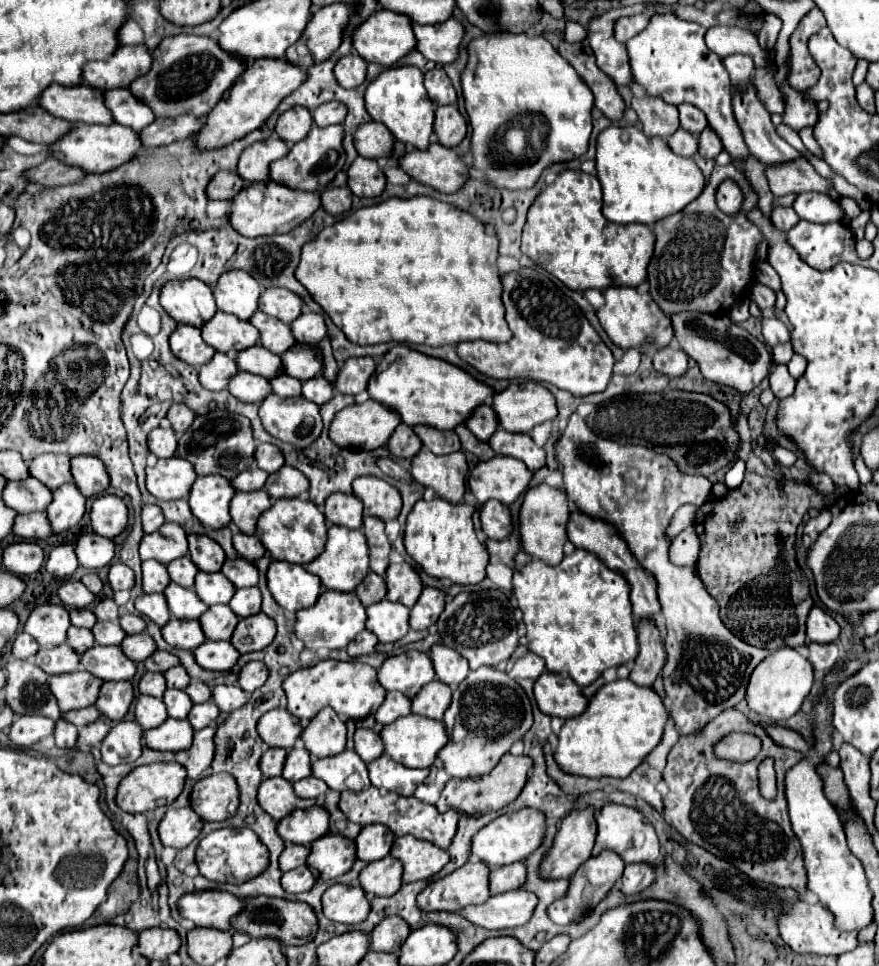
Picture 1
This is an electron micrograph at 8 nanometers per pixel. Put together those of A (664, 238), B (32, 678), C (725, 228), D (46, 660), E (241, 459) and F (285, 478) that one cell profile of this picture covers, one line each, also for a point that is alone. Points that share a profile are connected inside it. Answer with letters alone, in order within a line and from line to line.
A C
B
D
E
F

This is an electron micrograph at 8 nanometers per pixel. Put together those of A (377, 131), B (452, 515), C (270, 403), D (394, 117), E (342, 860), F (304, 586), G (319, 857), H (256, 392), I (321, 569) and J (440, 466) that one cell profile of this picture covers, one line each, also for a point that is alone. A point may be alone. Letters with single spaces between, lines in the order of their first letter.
A
B
C
D
E G
F
H
I
J

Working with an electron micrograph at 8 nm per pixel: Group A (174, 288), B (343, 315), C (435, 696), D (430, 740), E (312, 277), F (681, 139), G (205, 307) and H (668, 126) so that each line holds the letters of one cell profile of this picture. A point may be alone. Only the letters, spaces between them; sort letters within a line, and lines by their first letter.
A G
B E
C
D
F
H

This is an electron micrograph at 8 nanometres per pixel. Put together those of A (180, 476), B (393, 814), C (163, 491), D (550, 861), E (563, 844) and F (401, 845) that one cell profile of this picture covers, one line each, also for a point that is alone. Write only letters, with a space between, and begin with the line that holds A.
A C
B
D E
F

